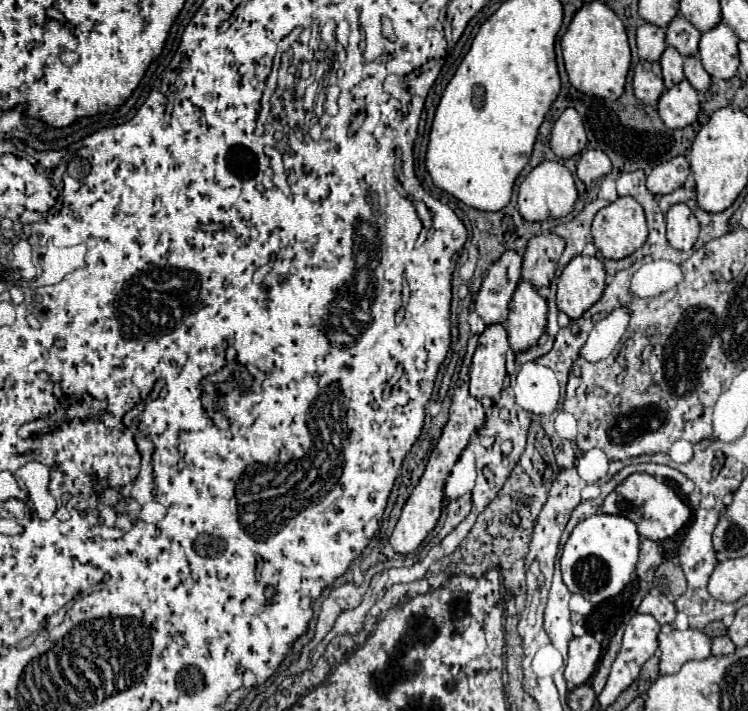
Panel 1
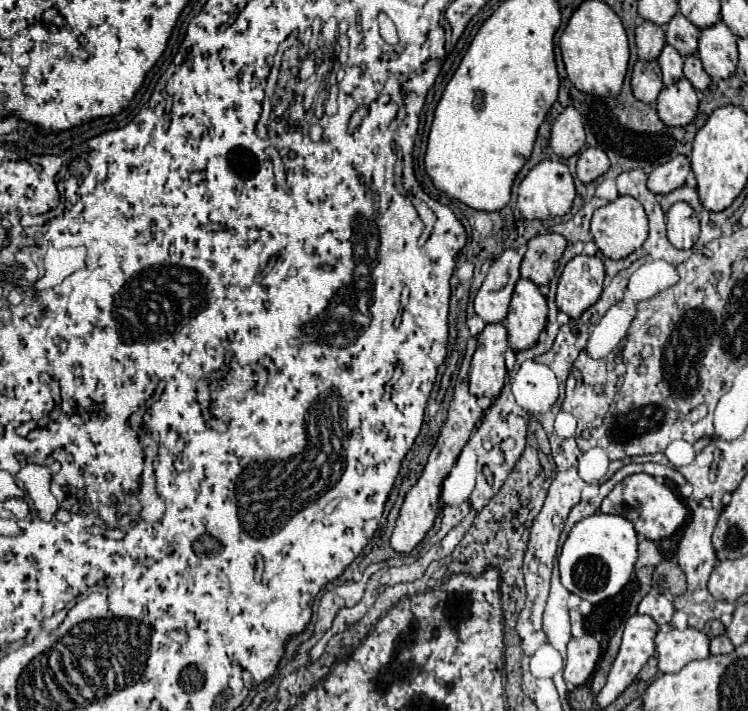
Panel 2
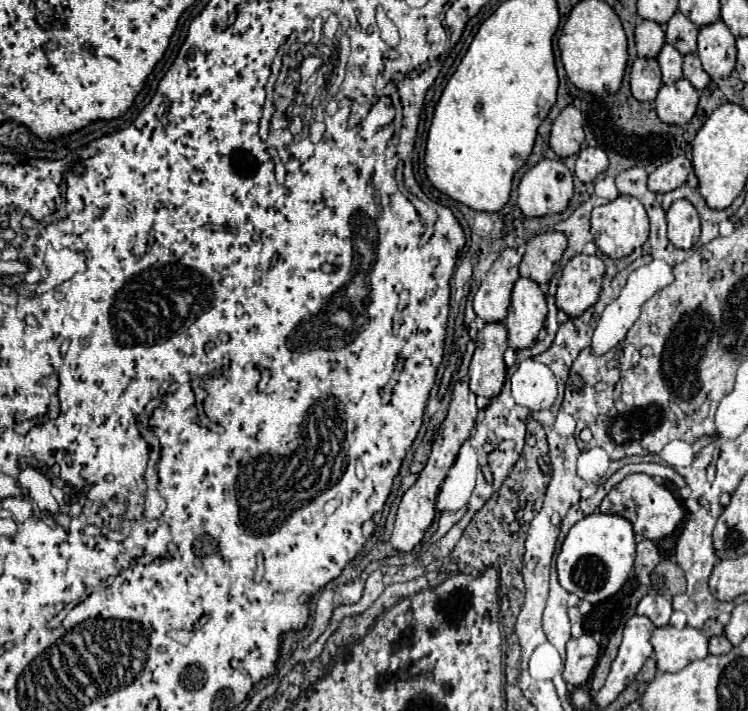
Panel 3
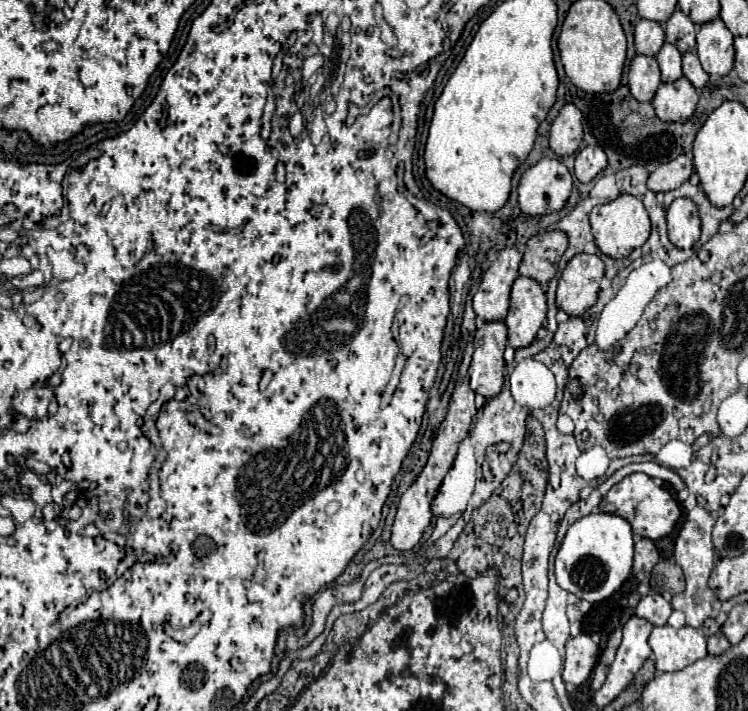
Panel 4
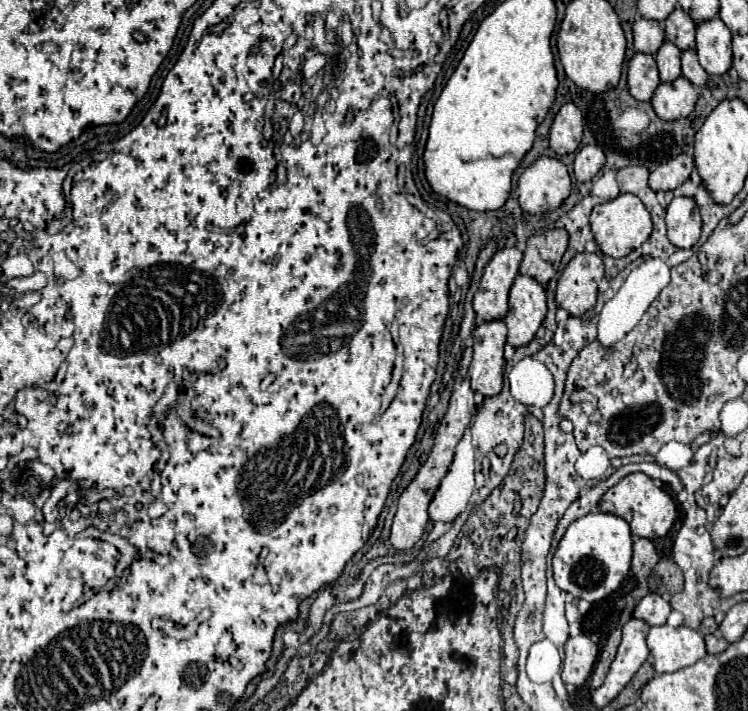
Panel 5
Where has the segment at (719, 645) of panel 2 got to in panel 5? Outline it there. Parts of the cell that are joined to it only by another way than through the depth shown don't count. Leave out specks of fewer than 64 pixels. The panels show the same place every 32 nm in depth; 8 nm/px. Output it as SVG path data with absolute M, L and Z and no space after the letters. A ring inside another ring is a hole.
M718 630L714 634L706 636L706 650L708 650L708 654L718 654L718 652L724 652L726 648L728 648L728 642L724 640L724 636Z

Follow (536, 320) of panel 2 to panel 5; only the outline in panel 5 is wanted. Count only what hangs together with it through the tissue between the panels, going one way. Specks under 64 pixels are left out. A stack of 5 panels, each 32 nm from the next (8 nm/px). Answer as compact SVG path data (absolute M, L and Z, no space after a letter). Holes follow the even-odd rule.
M516 276L510 298L508 314L504 318L508 326L508 344L514 348L528 344L546 318L546 292L544 286L530 276Z

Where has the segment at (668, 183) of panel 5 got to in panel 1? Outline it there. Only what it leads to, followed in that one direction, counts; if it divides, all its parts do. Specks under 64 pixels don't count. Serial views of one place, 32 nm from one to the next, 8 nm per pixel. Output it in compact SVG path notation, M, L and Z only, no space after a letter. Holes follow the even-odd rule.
M676 156L666 164L656 166L650 174L648 174L648 190L652 194L670 194L676 188L680 188L686 180L686 176L690 174L690 164L684 156Z

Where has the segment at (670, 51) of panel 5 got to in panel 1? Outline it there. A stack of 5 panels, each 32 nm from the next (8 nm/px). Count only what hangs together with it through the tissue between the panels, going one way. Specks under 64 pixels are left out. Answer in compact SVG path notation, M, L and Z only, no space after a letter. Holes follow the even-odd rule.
M666 46L664 54L660 58L660 66L662 66L662 74L664 74L666 88L676 86L684 78L682 64L684 64L684 58L678 54L678 50L672 48L672 46Z

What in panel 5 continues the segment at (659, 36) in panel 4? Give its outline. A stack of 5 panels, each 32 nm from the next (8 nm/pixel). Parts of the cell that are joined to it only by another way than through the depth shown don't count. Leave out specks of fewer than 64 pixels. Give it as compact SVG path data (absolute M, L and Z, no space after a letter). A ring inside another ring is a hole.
M638 18L632 26L632 32L634 32L634 48L638 52L654 54L664 42L664 28L656 20Z

